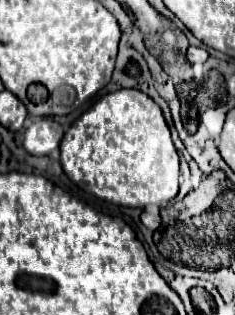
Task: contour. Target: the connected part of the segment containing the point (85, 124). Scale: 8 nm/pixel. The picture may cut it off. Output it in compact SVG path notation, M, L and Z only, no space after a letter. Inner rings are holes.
M119 89L99 97L65 133L61 165L77 187L115 205L161 205L179 191L179 155L163 111L137 89Z

